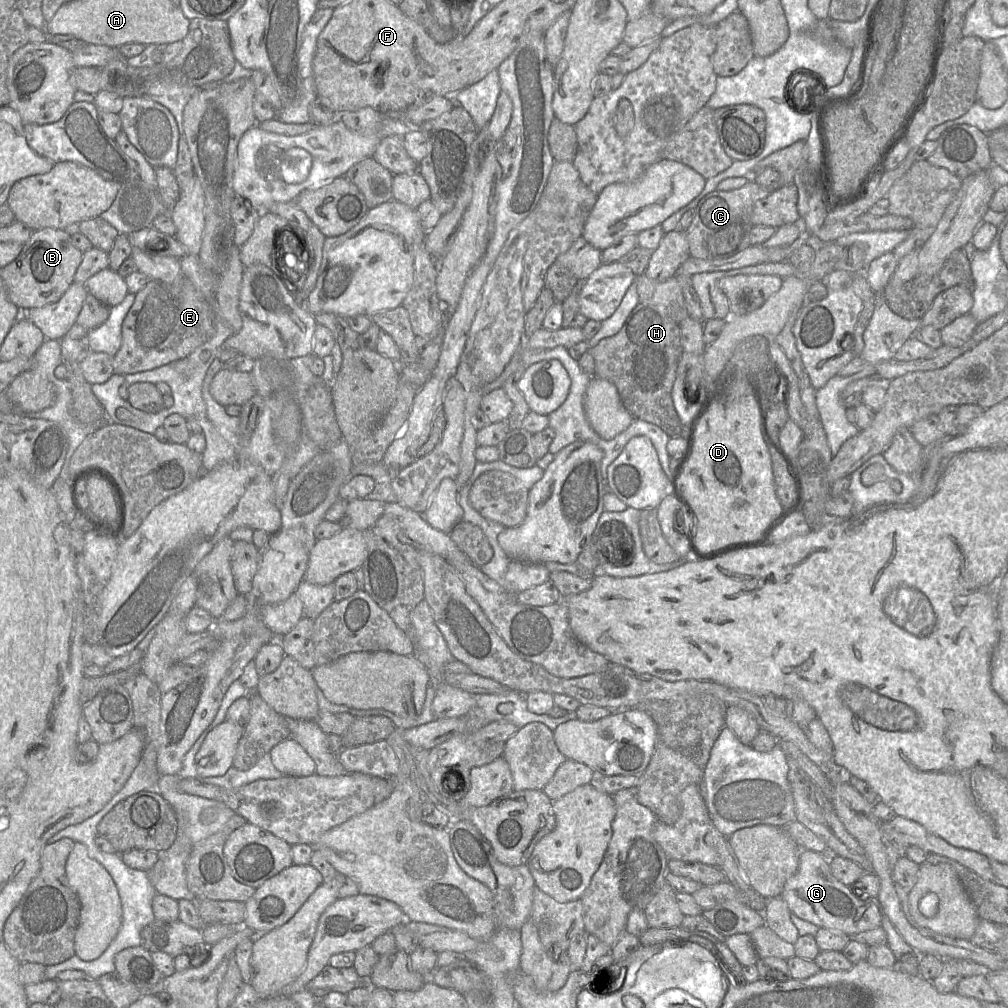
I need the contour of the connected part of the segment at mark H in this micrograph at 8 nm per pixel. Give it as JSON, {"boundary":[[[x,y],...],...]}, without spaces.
{"boundary":[[[639,302],[620,331],[588,350],[595,362],[594,376],[615,385],[623,406],[634,418],[660,427],[670,438],[683,435],[683,425],[672,400],[672,388],[682,354],[681,331],[663,308]]]}

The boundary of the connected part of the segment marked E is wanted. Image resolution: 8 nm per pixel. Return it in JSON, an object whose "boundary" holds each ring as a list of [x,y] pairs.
{"boundary":[[[182,273],[182,279],[175,284],[160,280],[148,280],[135,300],[122,324],[122,343],[113,357],[114,374],[127,375],[148,371],[188,357],[208,341],[215,333],[215,318],[209,302]]]}

